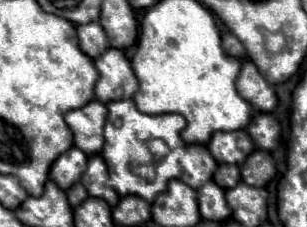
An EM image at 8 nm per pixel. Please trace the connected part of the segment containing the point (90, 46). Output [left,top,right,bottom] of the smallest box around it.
[77,22,109,58]

